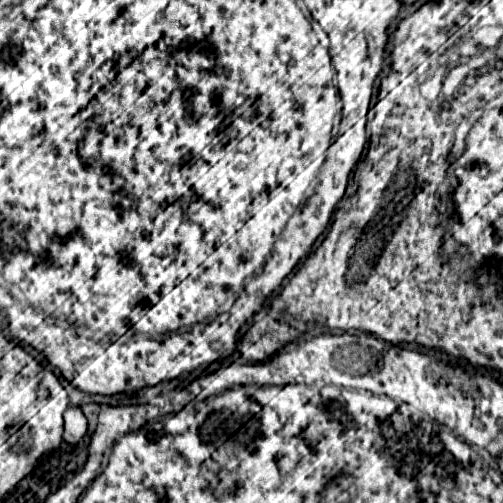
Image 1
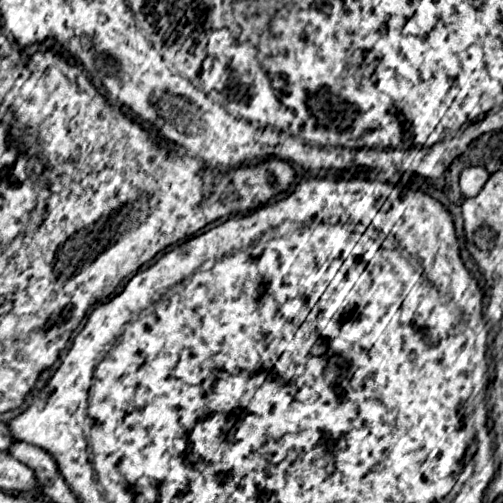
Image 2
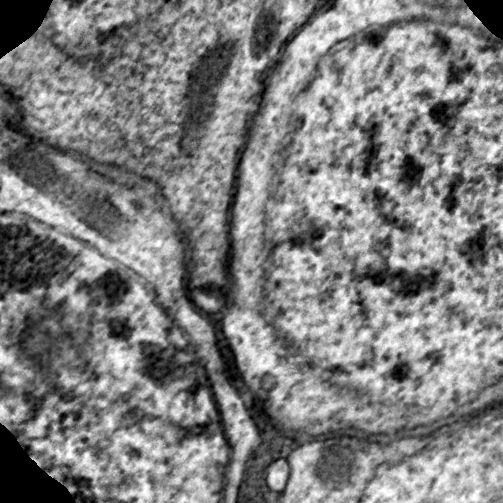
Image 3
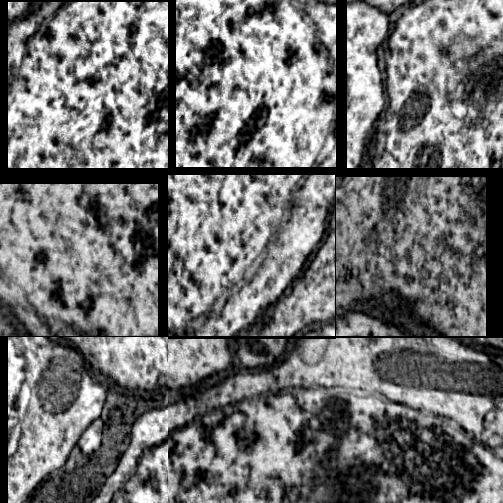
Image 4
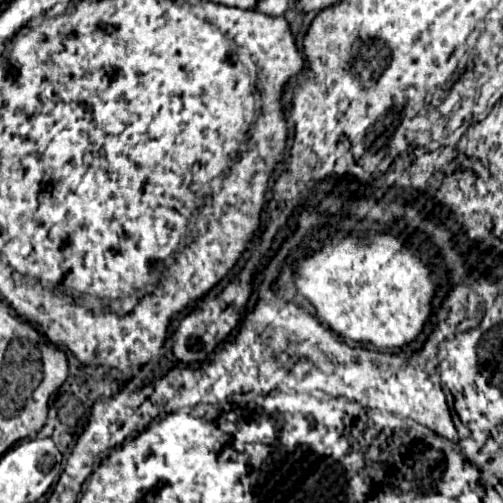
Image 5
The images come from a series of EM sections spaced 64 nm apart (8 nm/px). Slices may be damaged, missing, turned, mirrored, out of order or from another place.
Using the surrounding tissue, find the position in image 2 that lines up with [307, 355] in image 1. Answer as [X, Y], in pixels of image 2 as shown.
[232, 143]

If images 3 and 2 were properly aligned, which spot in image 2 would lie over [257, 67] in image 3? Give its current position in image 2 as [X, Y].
[83, 303]

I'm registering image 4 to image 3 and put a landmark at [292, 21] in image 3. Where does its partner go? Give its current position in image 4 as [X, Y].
[395, 92]

